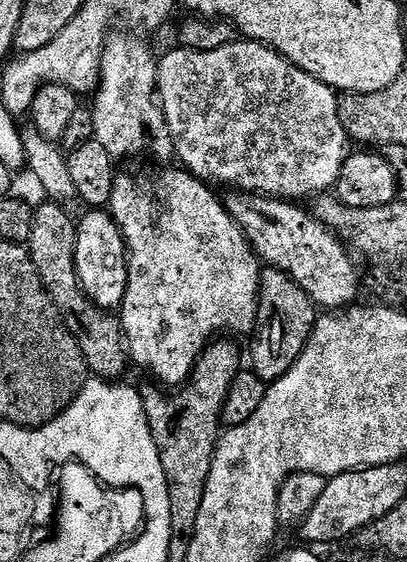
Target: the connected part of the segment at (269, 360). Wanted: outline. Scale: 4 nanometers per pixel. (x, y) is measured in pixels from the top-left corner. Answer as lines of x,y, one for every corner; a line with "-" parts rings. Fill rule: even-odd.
264,268
259,274
259,310
251,341
250,372
268,383
281,379
297,363
315,329
317,306
309,294
280,269

